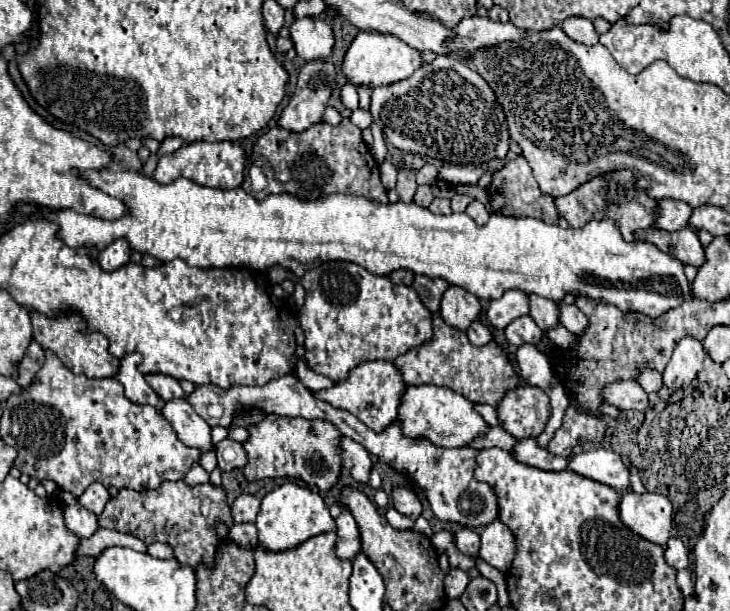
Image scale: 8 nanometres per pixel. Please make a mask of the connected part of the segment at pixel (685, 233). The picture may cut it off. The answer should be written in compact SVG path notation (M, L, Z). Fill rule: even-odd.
M649 228L643 232L637 232L641 240L653 242L663 252L679 258L683 264L701 266L705 262L705 250L697 238L697 234L691 228L681 228L675 232L663 232L659 228Z

